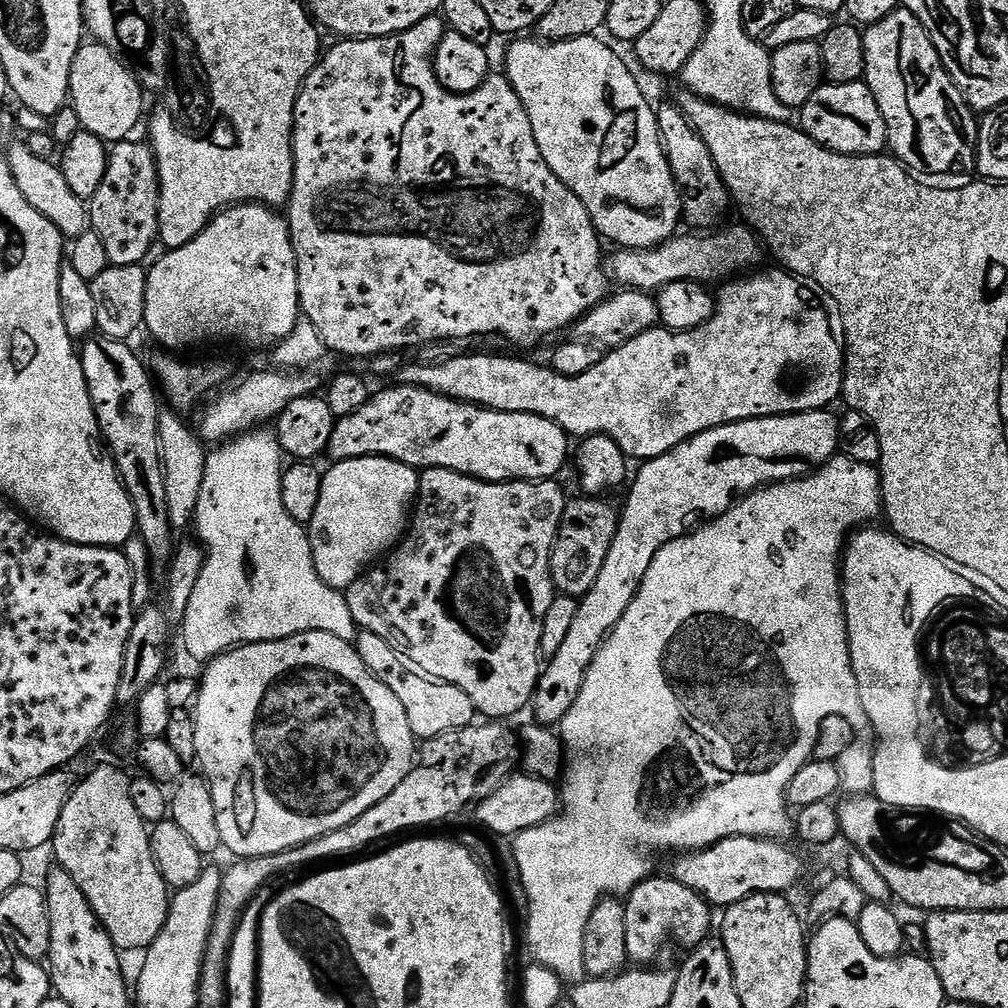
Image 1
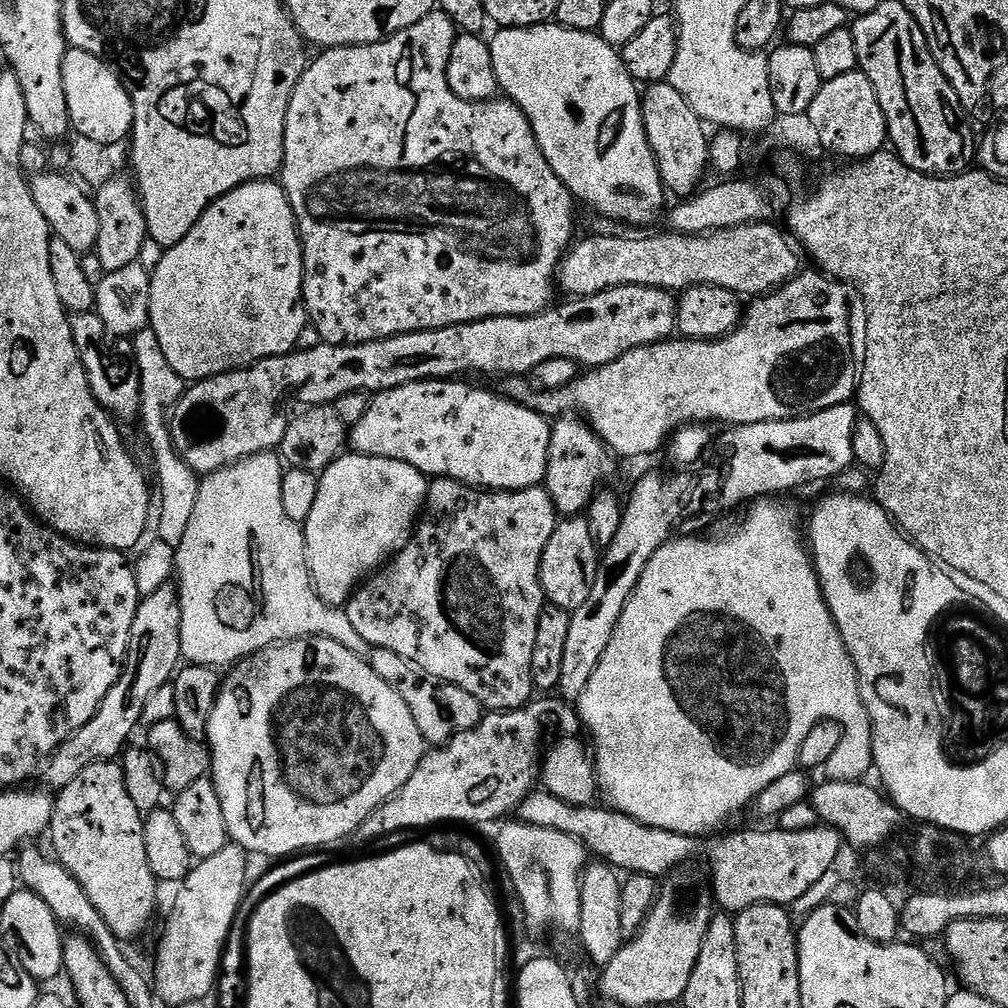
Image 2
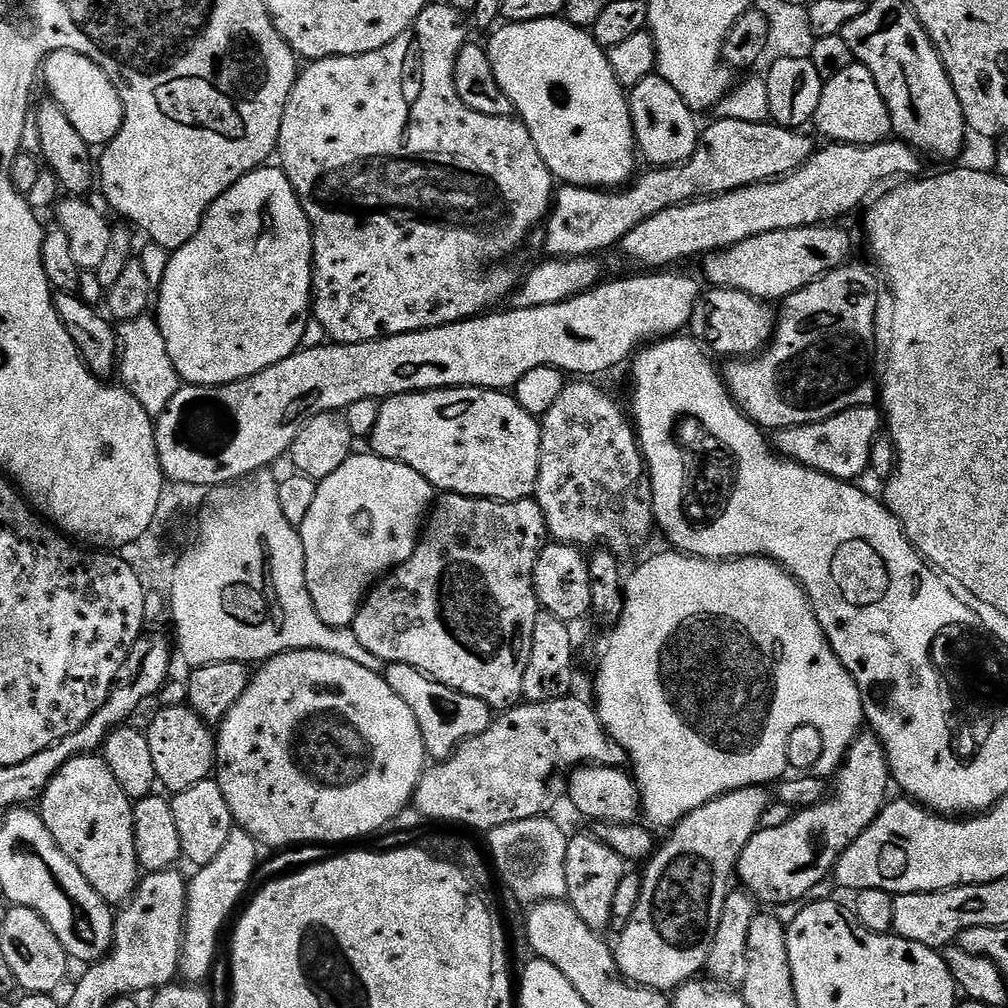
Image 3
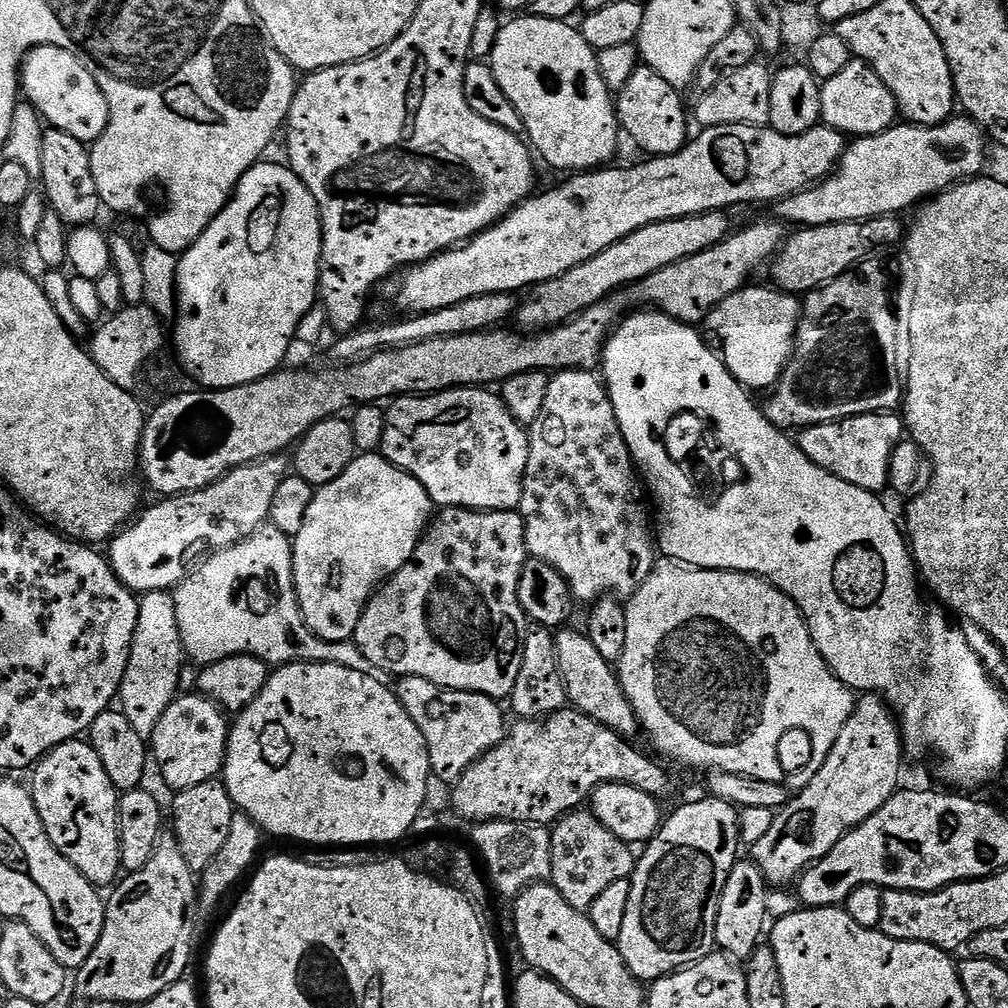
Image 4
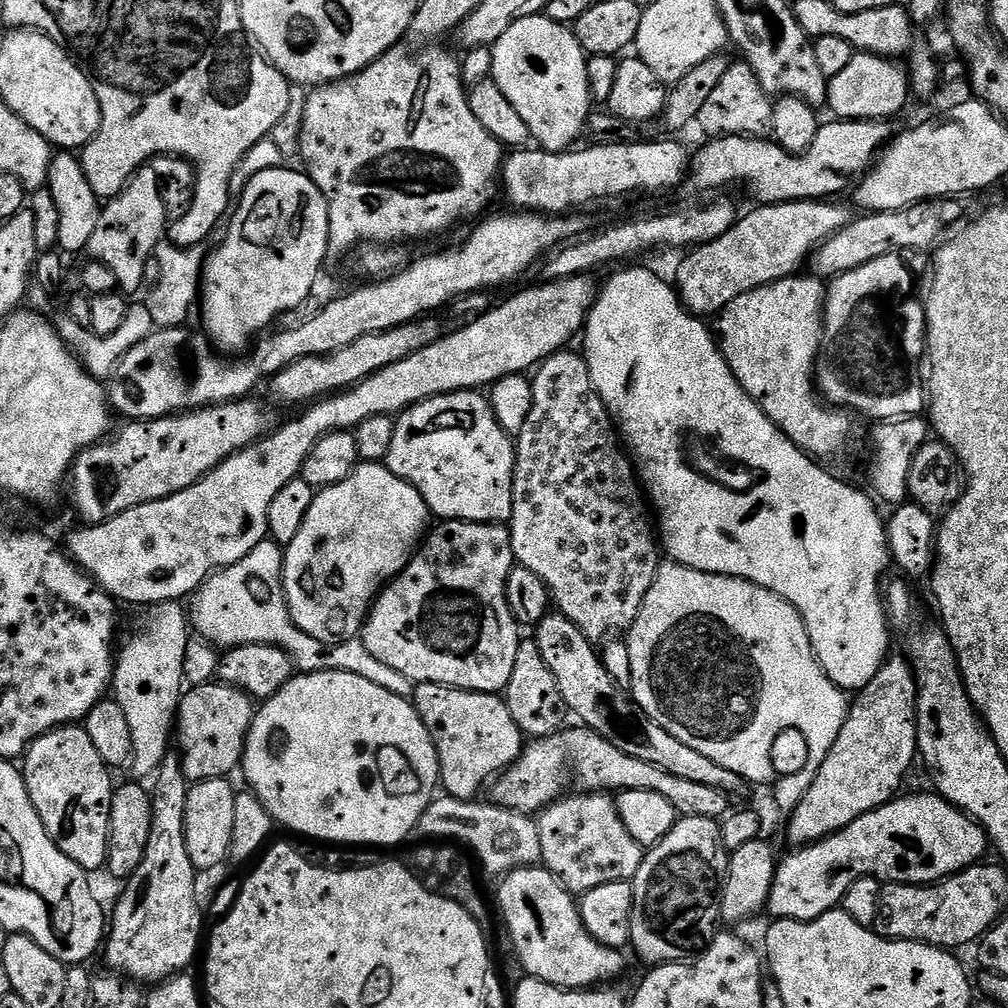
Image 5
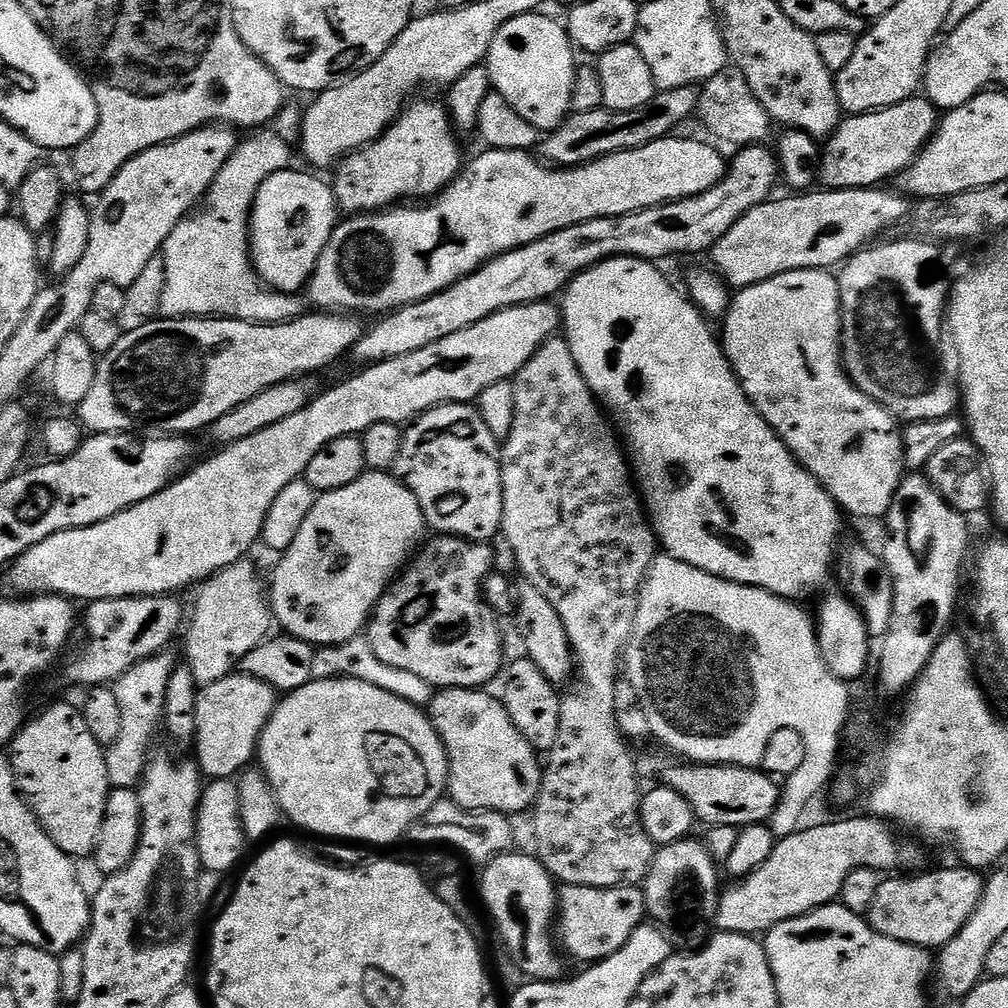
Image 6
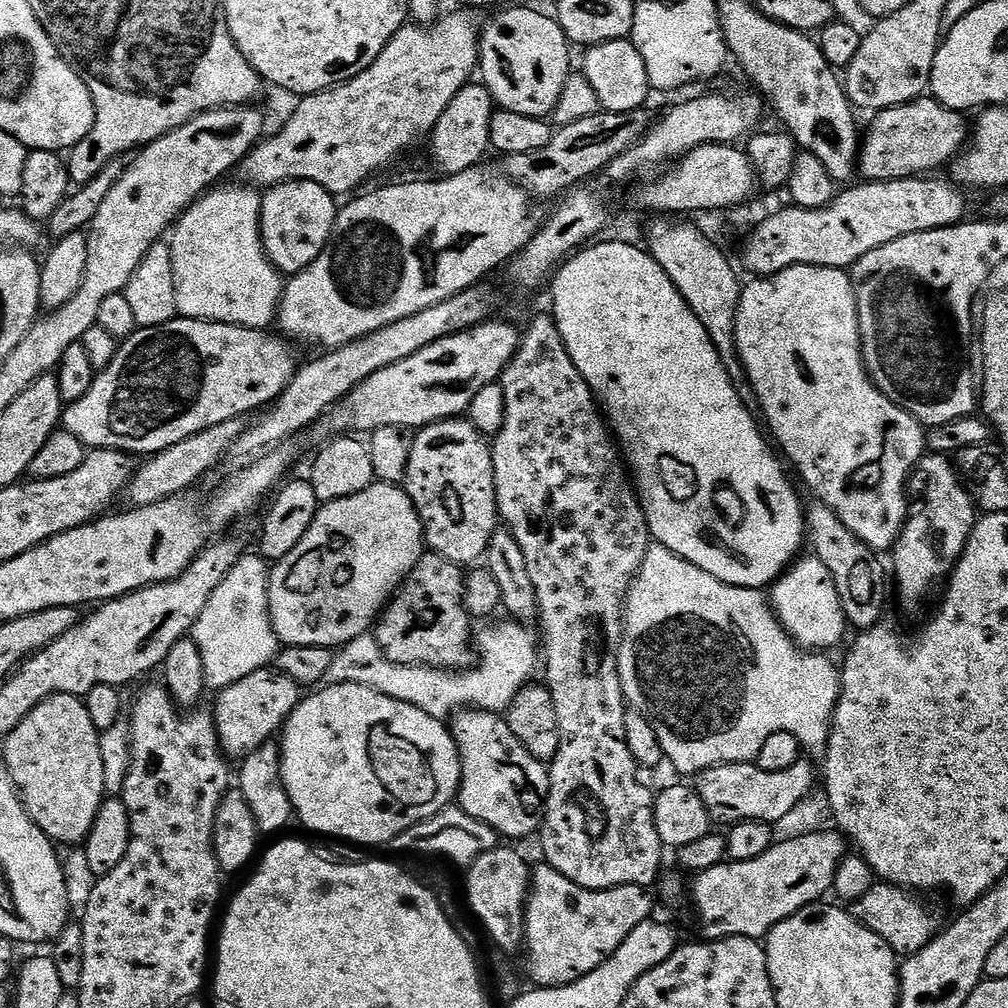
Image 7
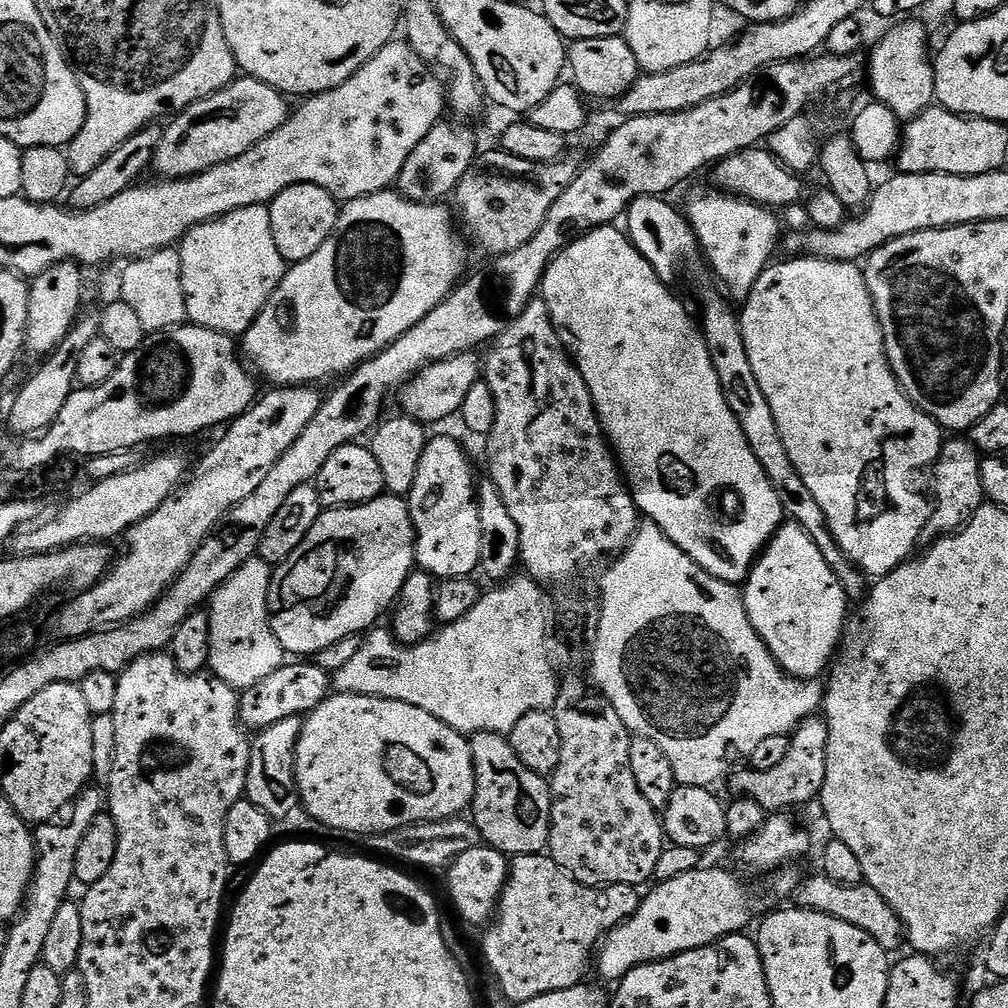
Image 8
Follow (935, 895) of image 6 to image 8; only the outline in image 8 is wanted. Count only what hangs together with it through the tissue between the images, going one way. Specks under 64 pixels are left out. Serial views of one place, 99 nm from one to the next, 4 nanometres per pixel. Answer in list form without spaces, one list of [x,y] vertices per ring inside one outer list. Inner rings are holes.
[[[816,874],[809,880],[808,877],[801,879],[800,887],[794,893],[794,900],[799,907],[830,914],[842,922],[850,922],[850,926],[858,926],[858,930],[866,930],[866,934],[870,934],[870,938],[874,938],[874,942],[878,942],[878,946],[882,946],[889,954],[895,953],[900,940],[902,944],[900,919],[896,917],[886,898],[882,898],[882,894],[878,894],[878,890],[874,890],[869,884],[842,886],[838,882],[830,882],[830,878],[823,874]]]

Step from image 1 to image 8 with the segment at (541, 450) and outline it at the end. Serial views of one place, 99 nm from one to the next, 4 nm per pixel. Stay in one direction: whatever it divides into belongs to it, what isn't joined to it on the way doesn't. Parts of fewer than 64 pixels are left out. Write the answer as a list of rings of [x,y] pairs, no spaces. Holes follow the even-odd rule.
[[[433,435],[426,450],[422,450],[422,460],[418,462],[418,474],[414,486],[408,491],[408,513],[416,531],[416,562],[419,571],[428,573],[437,581],[453,580],[463,576],[471,577],[480,566],[482,550],[482,526],[478,522],[478,502],[476,501],[477,477],[472,477],[472,464],[464,453],[464,448],[448,436]]]

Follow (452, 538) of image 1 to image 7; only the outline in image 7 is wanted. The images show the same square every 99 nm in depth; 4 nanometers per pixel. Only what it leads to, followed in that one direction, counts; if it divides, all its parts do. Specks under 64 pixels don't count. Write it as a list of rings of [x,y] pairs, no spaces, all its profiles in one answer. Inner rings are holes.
[[[425,551],[418,566],[410,570],[410,574],[404,579],[395,596],[388,601],[387,608],[384,609],[375,625],[374,635],[386,659],[394,664],[422,664],[430,668],[445,670],[463,669],[471,661],[468,660],[471,656],[473,659],[474,648],[470,641],[474,636],[474,628],[472,632],[474,624],[464,608],[465,575],[465,569],[461,565],[442,559],[434,551]]]

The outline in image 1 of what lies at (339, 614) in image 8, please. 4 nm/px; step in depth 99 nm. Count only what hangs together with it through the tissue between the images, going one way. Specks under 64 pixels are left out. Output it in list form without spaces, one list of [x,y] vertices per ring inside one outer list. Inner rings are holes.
[[[363,456],[353,460],[338,460],[331,466],[333,468],[329,472],[323,473],[322,498],[318,498],[318,510],[314,510],[314,518],[312,523],[307,525],[306,531],[308,541],[312,543],[314,566],[322,582],[337,590],[347,590],[381,557],[391,553],[407,533],[416,498],[420,494],[420,472],[411,468],[409,464],[391,460],[388,456]]]

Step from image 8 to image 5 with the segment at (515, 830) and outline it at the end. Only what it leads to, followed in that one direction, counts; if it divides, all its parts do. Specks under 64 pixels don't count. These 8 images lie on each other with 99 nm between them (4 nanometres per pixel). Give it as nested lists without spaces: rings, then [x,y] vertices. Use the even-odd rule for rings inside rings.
[[[417,684],[415,685],[410,699],[412,703],[416,705],[416,712],[422,718],[422,722],[426,726],[426,730],[430,730],[430,738],[434,742],[436,753],[438,754],[438,762],[440,763],[440,788],[449,796],[453,796],[459,800],[475,801],[477,797],[479,797],[476,795],[478,795],[483,788],[485,791],[486,785],[495,780],[501,772],[505,772],[505,770],[508,769],[517,758],[519,758],[521,752],[524,750],[526,737],[524,733],[518,730],[518,725],[514,723],[514,718],[510,718],[508,701],[503,695],[495,692],[471,692],[465,688],[451,688],[445,684]]]

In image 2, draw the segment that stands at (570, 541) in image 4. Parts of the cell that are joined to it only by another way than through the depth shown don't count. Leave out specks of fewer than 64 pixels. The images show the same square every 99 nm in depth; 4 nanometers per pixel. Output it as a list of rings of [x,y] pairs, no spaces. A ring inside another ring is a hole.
[[[579,418],[557,419],[552,424],[548,473],[545,474],[543,482],[557,513],[564,518],[576,518],[587,513],[592,499],[601,491],[603,484],[600,483],[615,474],[616,463],[618,460],[612,449],[587,422]]]

